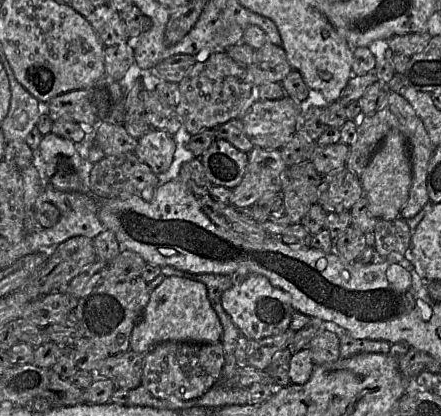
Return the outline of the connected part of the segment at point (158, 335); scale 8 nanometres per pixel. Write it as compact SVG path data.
M170 276L151 291L143 313L132 329L130 350L145 354L160 343L210 344L221 343L221 338L222 325L210 303L206 286L191 279Z

